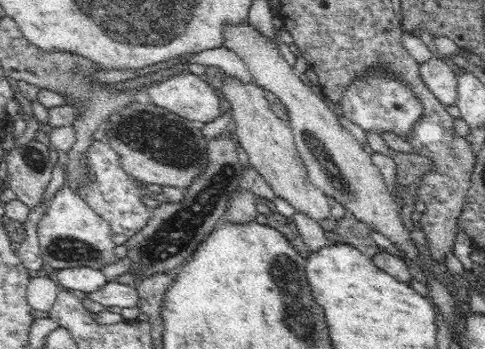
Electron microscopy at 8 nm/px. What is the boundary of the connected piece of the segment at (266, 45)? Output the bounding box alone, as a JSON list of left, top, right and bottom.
[221,19,421,265]

